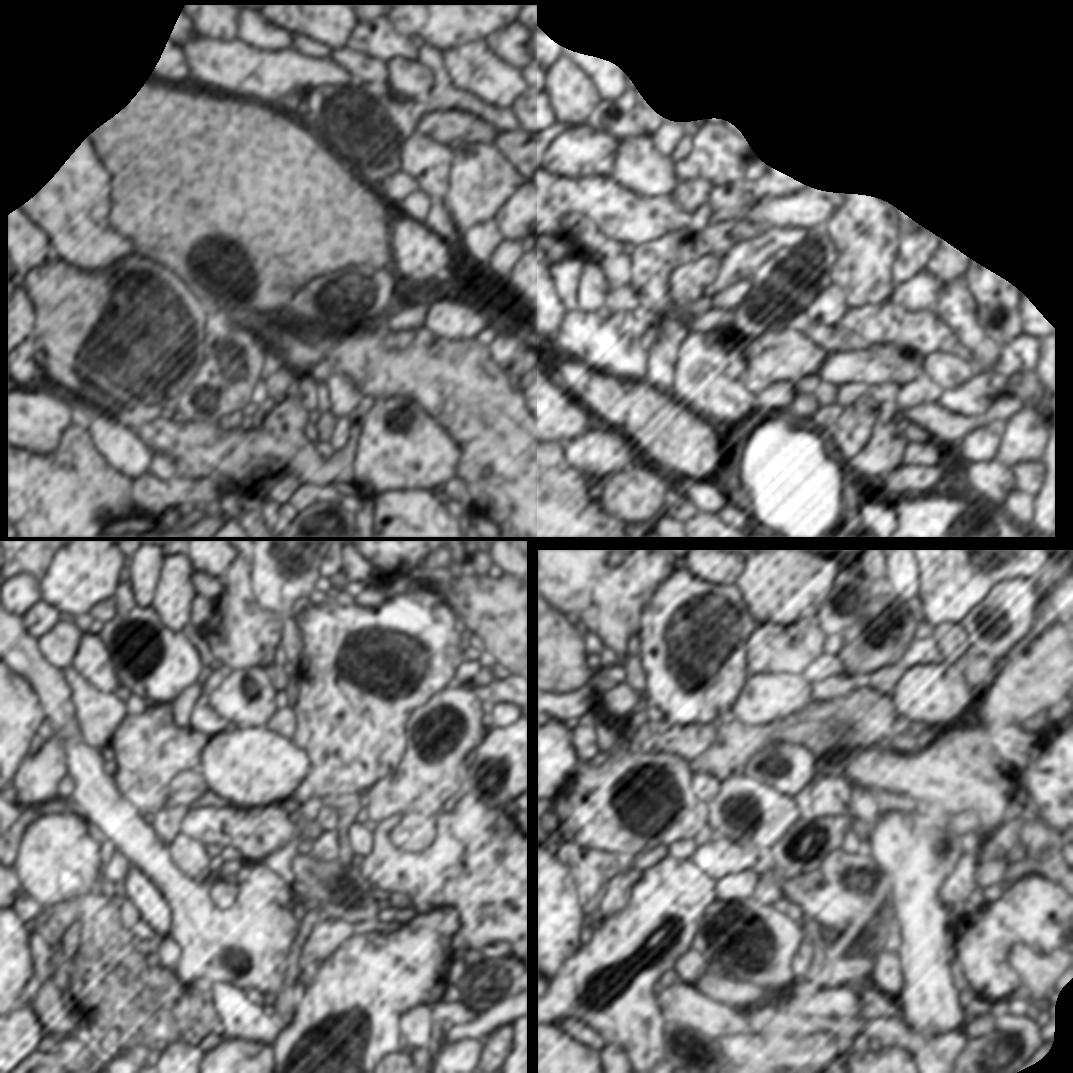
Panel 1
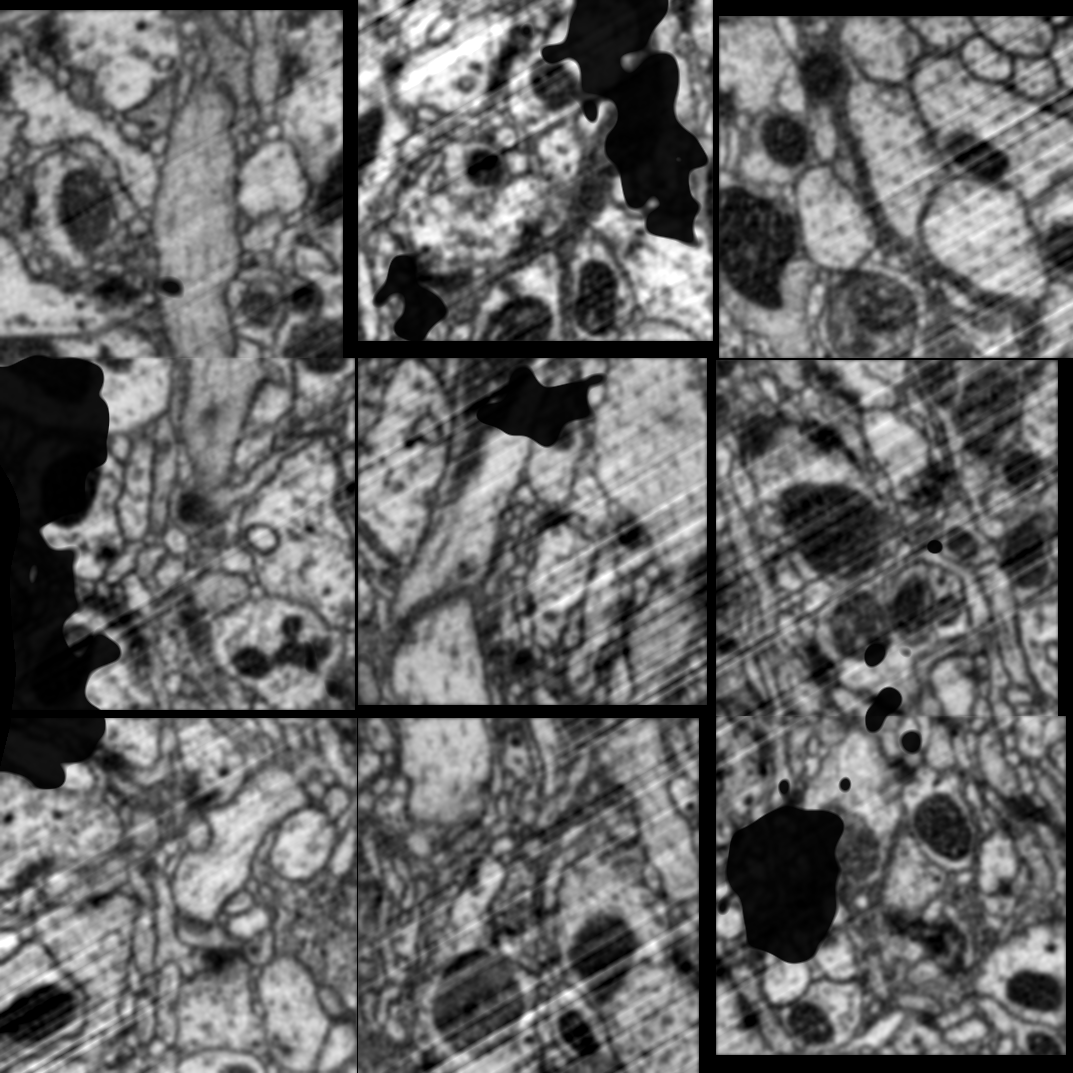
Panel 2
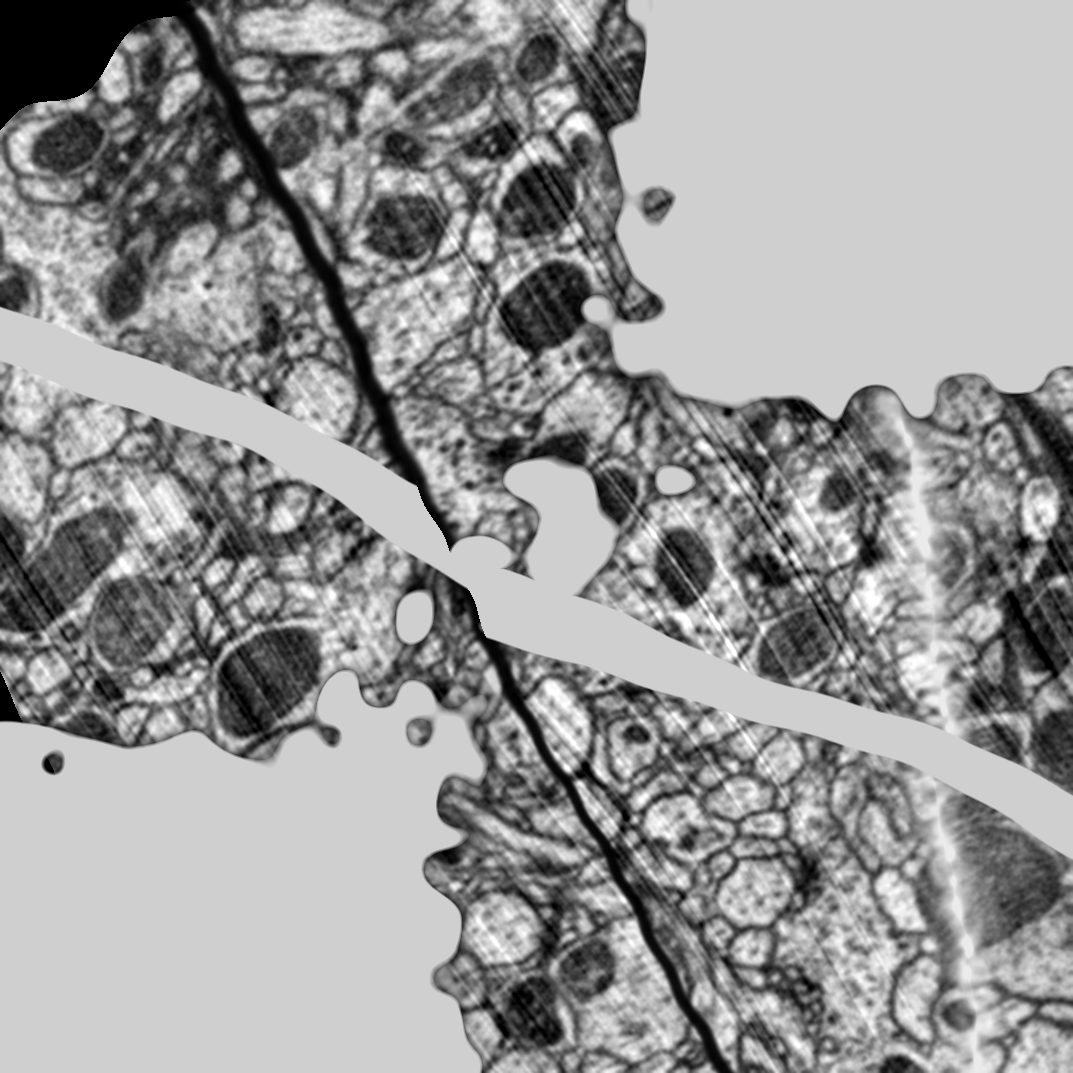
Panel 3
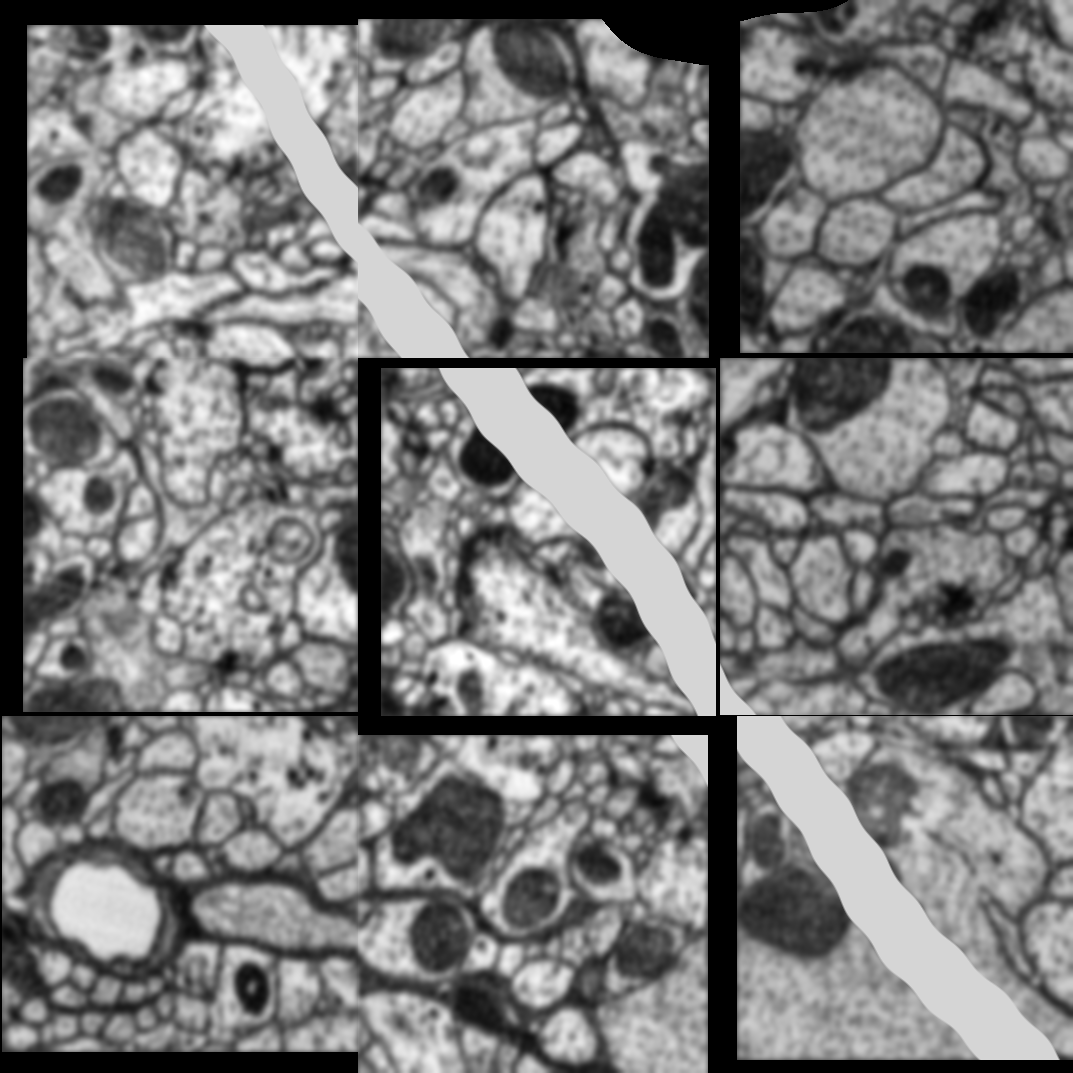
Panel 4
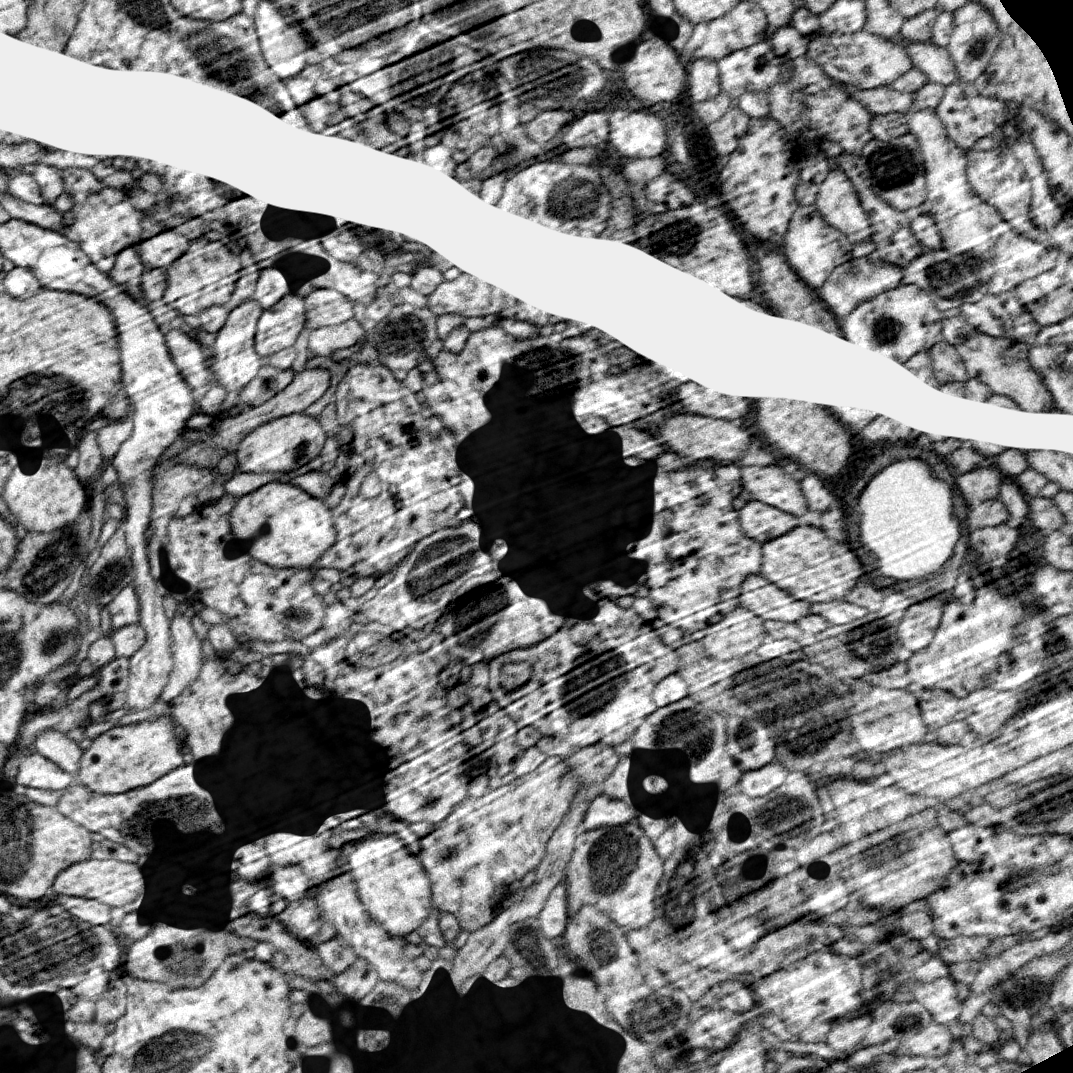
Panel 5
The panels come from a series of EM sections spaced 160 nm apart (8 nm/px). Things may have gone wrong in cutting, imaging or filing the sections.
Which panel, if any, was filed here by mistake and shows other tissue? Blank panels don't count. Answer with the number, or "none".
2

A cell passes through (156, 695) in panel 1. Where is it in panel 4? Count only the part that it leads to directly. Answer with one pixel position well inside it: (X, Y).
(772, 587)

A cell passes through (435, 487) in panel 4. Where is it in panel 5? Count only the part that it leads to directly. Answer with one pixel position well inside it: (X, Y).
(337, 620)

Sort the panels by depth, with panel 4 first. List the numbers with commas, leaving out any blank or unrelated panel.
4, 5, 3, 1

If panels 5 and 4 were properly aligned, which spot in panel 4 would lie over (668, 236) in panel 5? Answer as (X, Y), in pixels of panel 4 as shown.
(442, 932)

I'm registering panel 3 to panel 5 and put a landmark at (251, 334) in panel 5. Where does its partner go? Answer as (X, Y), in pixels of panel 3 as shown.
(719, 820)

